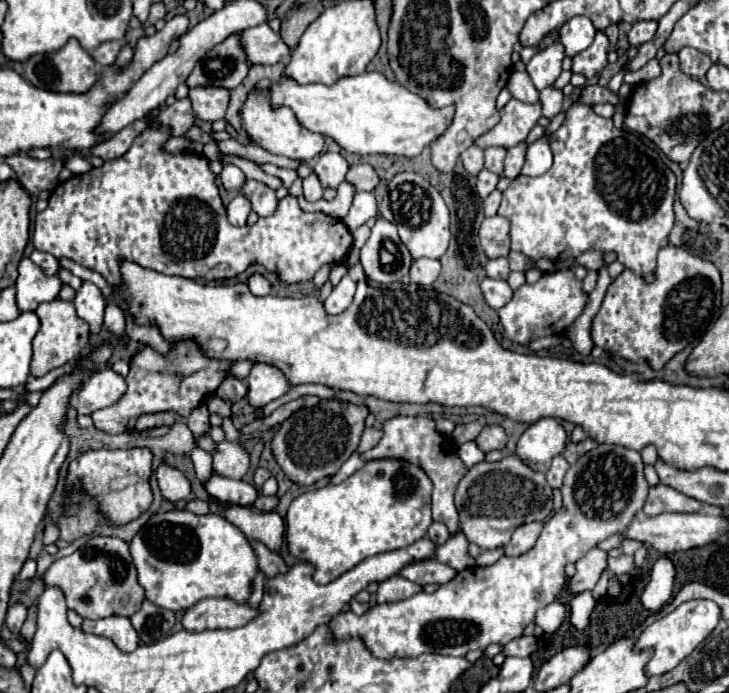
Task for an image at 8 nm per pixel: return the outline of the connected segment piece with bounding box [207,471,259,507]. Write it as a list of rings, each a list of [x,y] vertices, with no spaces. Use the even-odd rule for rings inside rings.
[[[211,471],[211,475],[207,479],[211,479],[209,481],[209,493],[211,493],[211,497],[215,497],[221,503],[249,507],[259,497],[259,493],[251,485],[247,485],[245,481],[227,479],[227,477],[217,475],[215,471]]]

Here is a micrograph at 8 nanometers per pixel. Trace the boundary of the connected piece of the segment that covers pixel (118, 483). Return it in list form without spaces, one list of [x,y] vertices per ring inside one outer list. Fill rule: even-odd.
[[[129,449],[129,451],[89,451],[75,459],[69,467],[67,483],[83,483],[87,495],[91,495],[97,503],[101,513],[109,517],[113,525],[125,525],[131,519],[139,517],[151,505],[151,451],[149,449]]]

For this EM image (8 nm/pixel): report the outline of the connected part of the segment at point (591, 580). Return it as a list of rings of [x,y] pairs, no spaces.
[[[597,547],[591,549],[583,559],[575,563],[575,575],[569,579],[567,591],[581,593],[585,589],[593,589],[605,567],[607,567],[607,553]]]

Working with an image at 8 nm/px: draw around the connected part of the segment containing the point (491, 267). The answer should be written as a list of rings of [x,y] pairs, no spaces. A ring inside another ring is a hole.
[[[497,257],[497,259],[491,259],[485,267],[487,271],[487,277],[497,277],[497,279],[507,279],[511,269],[509,269],[509,261],[507,257]]]

